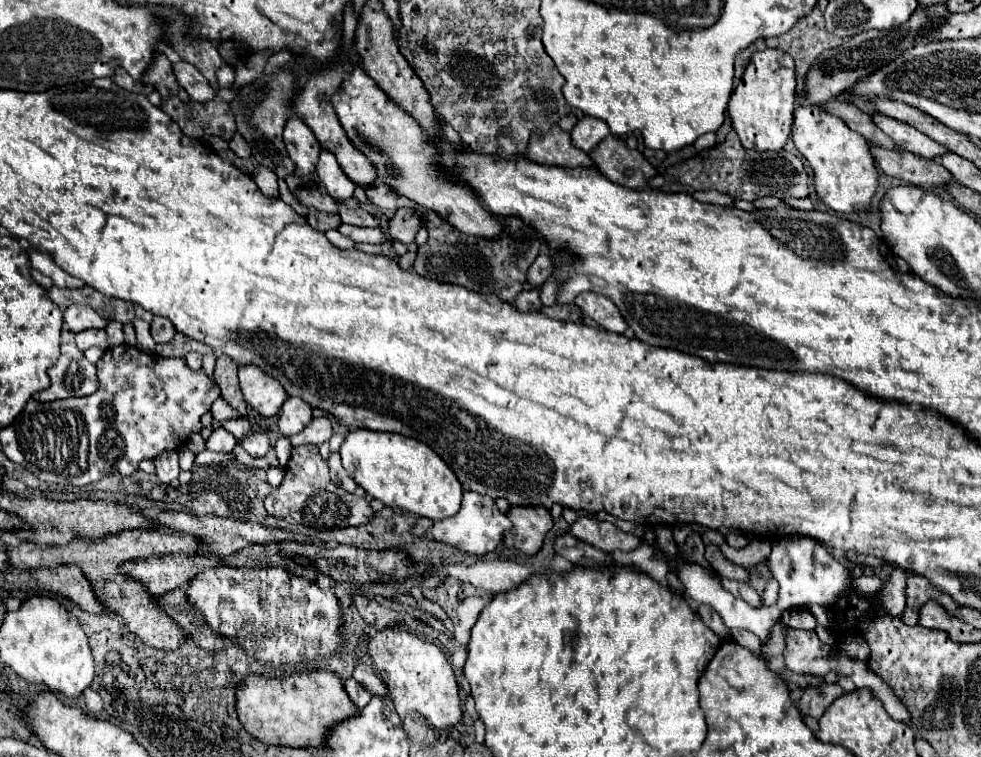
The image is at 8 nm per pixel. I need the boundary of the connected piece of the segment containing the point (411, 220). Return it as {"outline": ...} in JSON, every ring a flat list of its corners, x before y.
{"outline":[[398,208,388,222,390,238,396,242,402,242,406,246,414,240,418,228,422,228,422,222,418,222,414,210,410,210,410,208]]}

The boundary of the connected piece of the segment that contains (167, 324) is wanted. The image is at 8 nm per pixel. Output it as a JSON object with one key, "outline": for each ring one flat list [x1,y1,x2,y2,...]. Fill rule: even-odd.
{"outline":[[156,316,152,322,152,328,150,328,150,334,152,334,154,342,170,342,176,334,176,328,168,318]]}

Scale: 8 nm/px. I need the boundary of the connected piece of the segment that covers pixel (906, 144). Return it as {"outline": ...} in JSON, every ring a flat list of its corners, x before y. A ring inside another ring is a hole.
{"outline":[[870,114,870,118,874,120,874,124,882,132,886,132,896,142,896,146,902,146,904,150,910,150,910,152,926,156,926,158,934,158,938,154,948,152,942,144,934,142,932,138,928,138,926,134,918,132,916,128,912,128,908,124,902,124,902,122,894,120,894,118,888,118,884,114]]}

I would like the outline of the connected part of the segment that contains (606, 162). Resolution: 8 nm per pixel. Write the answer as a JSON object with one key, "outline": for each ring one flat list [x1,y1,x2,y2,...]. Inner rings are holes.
{"outline":[[606,136,590,152,590,158,606,178,626,188,648,188,648,180,656,176,656,170,650,166,650,162,616,136]]}

